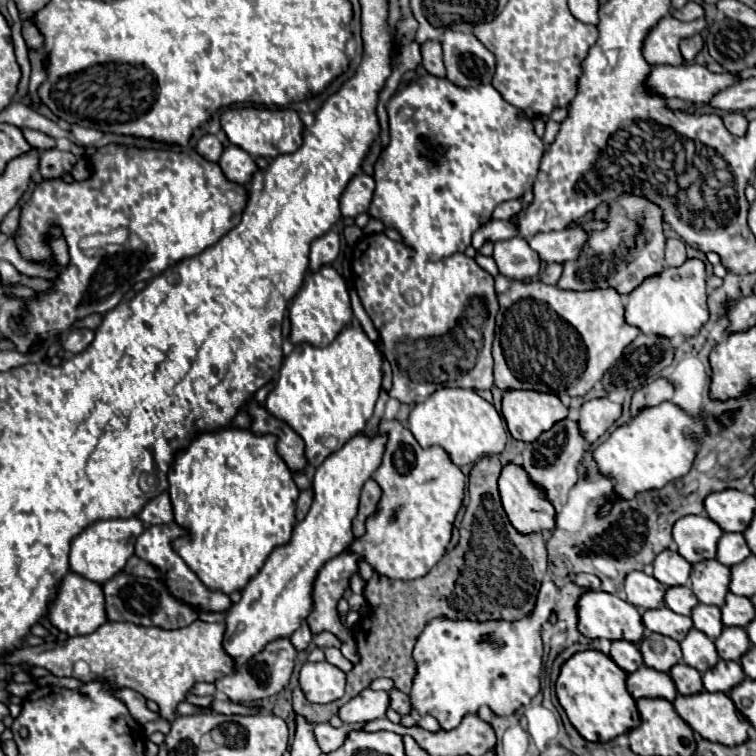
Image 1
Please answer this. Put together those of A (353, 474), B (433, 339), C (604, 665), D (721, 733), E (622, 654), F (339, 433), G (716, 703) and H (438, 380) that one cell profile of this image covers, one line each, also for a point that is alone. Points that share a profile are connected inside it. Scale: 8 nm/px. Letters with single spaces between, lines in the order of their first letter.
A
B H
C
D G
E
F

